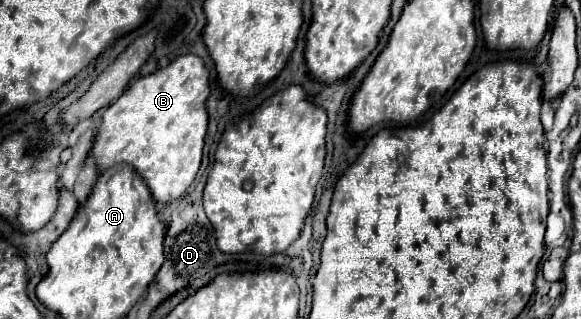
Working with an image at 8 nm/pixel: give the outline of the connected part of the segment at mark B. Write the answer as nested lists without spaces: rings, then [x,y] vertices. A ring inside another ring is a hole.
[[[182,55],[170,65],[136,79],[102,113],[92,149],[98,171],[116,163],[130,163],[142,175],[158,203],[182,197],[200,169],[208,127],[208,97],[210,73],[198,55]]]

